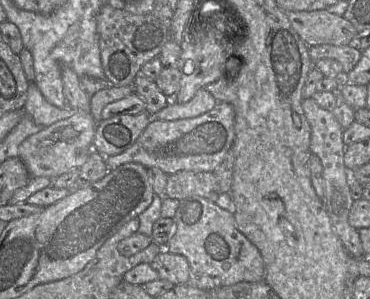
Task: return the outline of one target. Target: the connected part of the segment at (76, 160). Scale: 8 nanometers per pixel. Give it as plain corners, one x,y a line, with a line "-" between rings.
90,112
73,114
27,137
18,147
18,157
24,162
30,177
55,178
72,169
79,169
93,149
92,142
97,123

